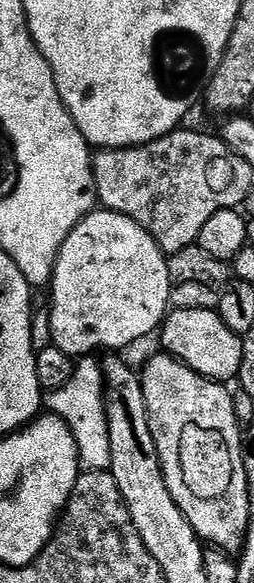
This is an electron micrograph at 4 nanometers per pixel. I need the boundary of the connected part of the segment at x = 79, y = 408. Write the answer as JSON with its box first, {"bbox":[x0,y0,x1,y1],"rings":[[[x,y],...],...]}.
{"bbox":[45,356,111,471],"rings":[[[82,356],[73,369],[73,377],[61,389],[46,392],[45,407],[50,414],[63,419],[73,433],[79,450],[79,466],[88,471],[105,471],[111,465],[109,425],[103,400],[103,369],[94,356]]]}

